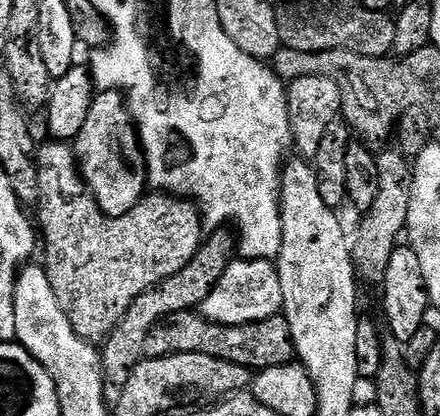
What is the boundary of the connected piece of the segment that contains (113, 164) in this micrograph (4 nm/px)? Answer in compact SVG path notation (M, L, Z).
M122 91L95 93L92 102L90 123L74 141L76 162L84 184L107 216L121 216L139 200L144 199L148 188L148 166L144 161L144 150L132 122L132 115L125 107L126 97Z

